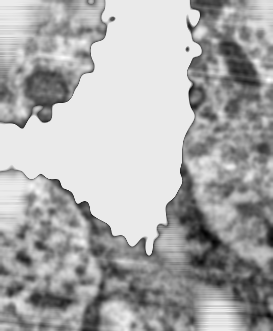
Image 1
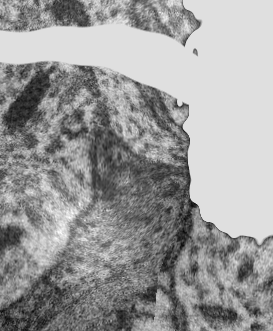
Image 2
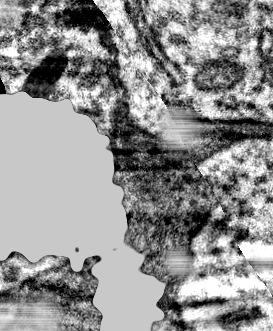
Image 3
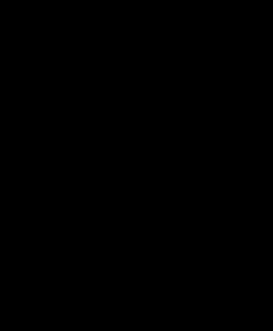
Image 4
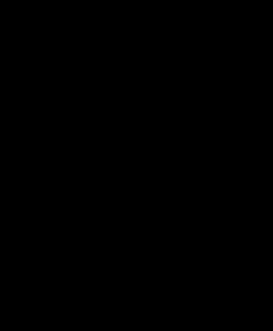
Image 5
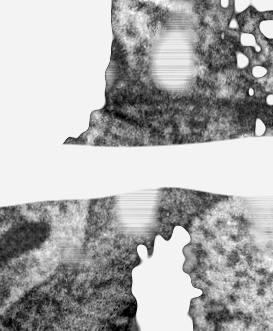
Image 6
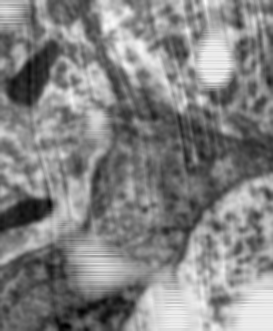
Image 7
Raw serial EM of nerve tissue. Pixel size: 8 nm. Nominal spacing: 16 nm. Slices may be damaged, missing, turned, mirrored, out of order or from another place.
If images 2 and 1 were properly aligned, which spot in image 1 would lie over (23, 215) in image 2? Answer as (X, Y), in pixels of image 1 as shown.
(236, 191)

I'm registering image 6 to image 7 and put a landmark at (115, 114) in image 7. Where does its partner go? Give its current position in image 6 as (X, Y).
(112, 101)

